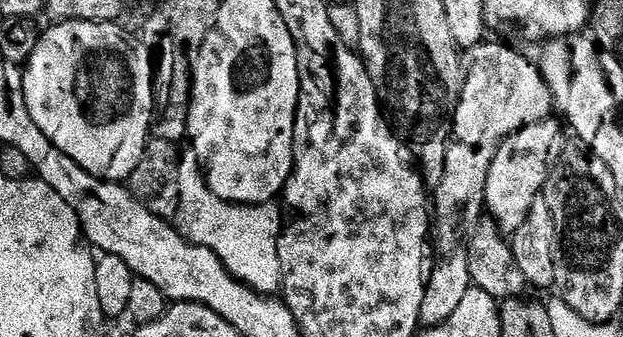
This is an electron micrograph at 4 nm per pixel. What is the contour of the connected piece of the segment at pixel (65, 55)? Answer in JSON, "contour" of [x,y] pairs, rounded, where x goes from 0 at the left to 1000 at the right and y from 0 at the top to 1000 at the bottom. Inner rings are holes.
{"contour":[[[189,65],[80,71],[35,214],[35,264],[51,362],[141,516],[185,540],[207,537],[212,504],[225,493],[225,469],[231,469],[231,445],[242,412],[241,359],[247,353],[242,145],[226,116],[207,107],[196,77]]]}

